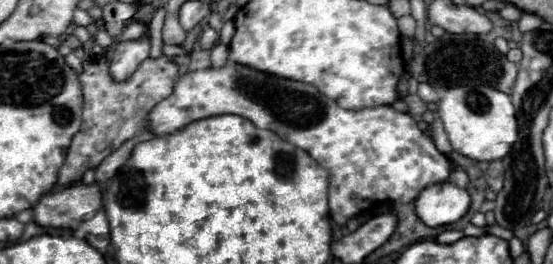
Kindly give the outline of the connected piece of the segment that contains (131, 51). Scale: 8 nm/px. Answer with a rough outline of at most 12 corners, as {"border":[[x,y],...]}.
{"border":[[148,35],[112,49],[110,75],[126,81],[148,57]]}

